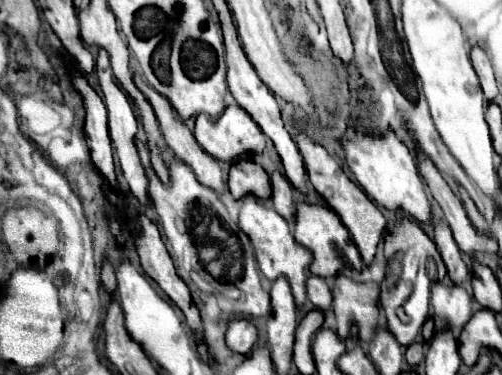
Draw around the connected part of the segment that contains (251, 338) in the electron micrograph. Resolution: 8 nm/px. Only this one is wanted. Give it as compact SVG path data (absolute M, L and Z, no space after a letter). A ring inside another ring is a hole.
M237 318L233 322L229 322L227 326L227 334L225 334L225 340L227 340L227 346L243 356L247 356L255 342L257 342L257 328L253 326L251 320L245 320L245 318Z

